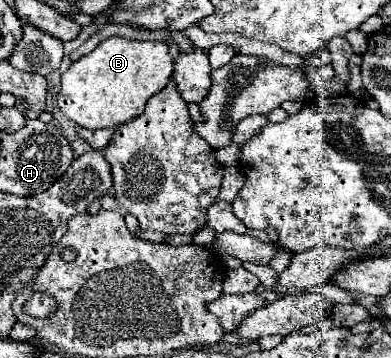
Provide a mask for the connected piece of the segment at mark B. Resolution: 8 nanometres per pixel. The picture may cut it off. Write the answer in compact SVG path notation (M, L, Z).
M121 36L107 38L93 52L75 60L61 76L59 108L83 128L115 128L139 116L147 100L161 92L173 72L173 58L165 42L139 42Z

